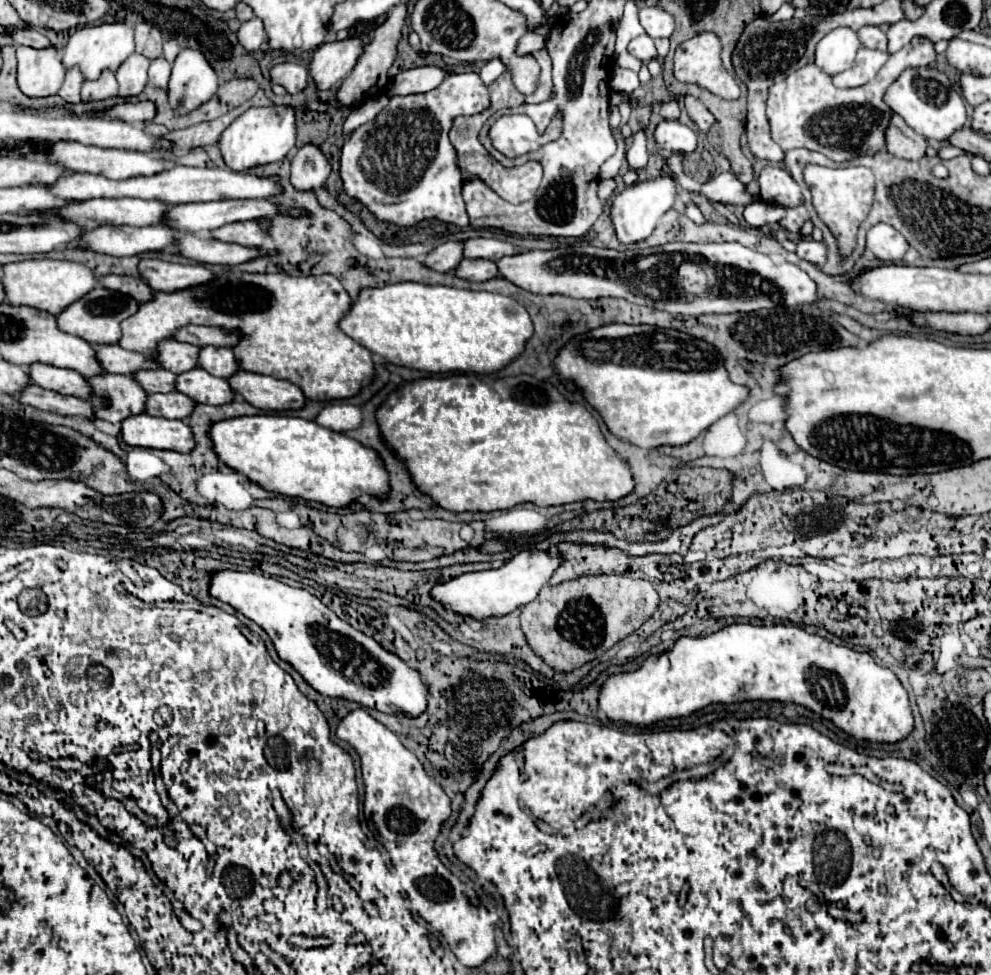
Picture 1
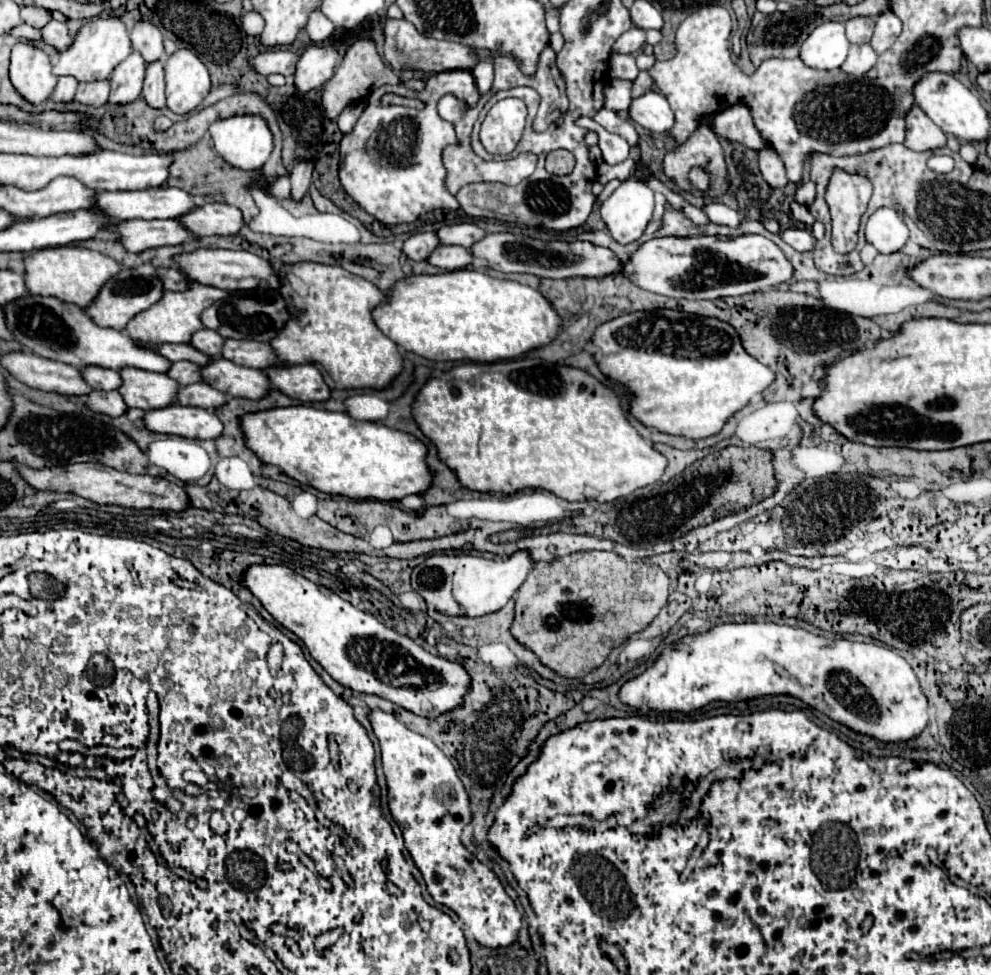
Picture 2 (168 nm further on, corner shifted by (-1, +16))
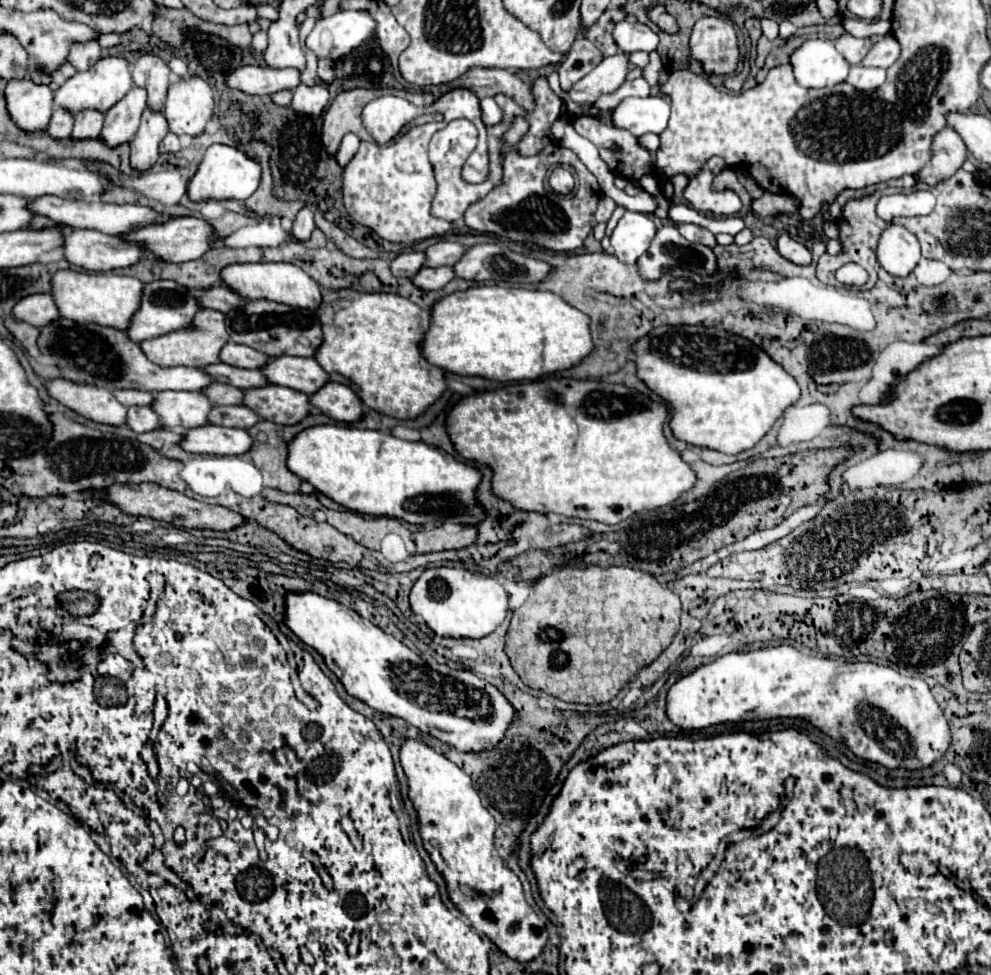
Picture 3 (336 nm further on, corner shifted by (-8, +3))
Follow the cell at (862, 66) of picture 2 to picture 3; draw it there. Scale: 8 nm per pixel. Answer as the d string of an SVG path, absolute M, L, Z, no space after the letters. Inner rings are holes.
M853 65L847 77L847 83L851 83L859 91L875 91L885 81L885 69L873 69L873 67L861 67Z

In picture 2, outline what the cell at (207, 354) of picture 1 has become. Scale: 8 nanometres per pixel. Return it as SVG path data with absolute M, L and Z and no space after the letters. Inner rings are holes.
M226 338L222 346L222 358L248 366L248 368L270 368L276 364L276 356L266 342L256 342L256 340L234 340Z

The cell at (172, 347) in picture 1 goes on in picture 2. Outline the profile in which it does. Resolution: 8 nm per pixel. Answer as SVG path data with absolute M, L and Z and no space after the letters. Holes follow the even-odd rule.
M206 328L194 332L192 338L190 338L190 346L194 346L198 352L202 352L206 356L212 356L212 358L220 356L222 342L224 342L224 338L218 332L206 330Z

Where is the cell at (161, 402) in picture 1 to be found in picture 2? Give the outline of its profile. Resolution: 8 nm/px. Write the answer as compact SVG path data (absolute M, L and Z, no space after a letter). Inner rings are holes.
M204 382L180 386L178 394L176 394L176 404L198 406L198 408L206 408L206 410L214 410L214 408L222 406L226 400L228 400L228 396L224 396L222 392L214 390L212 386L208 386Z

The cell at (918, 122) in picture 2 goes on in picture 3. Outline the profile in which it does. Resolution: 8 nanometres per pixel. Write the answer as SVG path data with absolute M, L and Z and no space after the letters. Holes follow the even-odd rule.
M945 127L941 133L937 133L933 141L933 157L929 165L925 165L925 169L921 169L917 177L919 181L933 187L955 175L955 171L961 169L967 157L969 151L959 133L953 127Z

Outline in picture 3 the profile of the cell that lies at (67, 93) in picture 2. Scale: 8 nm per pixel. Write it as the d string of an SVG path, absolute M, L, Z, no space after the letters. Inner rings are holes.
M57 109L49 121L47 133L59 141L59 139L67 139L71 131L73 131L73 115L65 113L65 109Z

